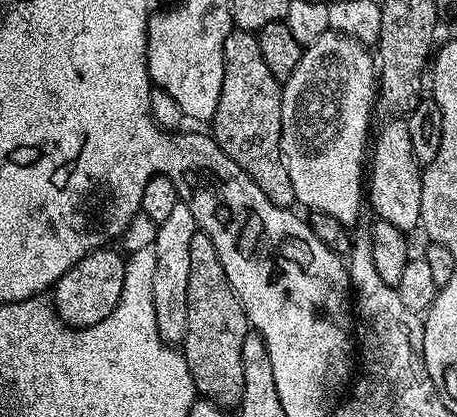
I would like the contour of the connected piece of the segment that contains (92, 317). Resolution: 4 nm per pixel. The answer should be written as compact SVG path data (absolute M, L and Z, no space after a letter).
M112 248L90 252L70 272L66 272L56 281L50 298L54 303L54 313L64 321L64 325L78 330L98 324L114 308L118 308L118 300L122 296L122 284L126 280L126 261L123 253L115 254Z

